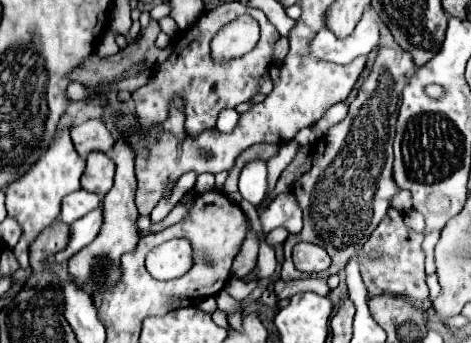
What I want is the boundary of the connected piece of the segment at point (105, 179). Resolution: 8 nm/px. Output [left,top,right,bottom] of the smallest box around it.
[81,152,115,198]

